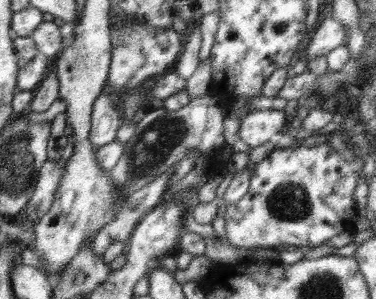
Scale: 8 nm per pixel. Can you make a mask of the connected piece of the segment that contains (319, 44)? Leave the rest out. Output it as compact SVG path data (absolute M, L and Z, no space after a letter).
M326 18L320 25L318 24L311 36L306 47L306 57L309 61L321 55L325 56L336 46L346 46L348 28L344 28L342 23L335 21L333 18Z

